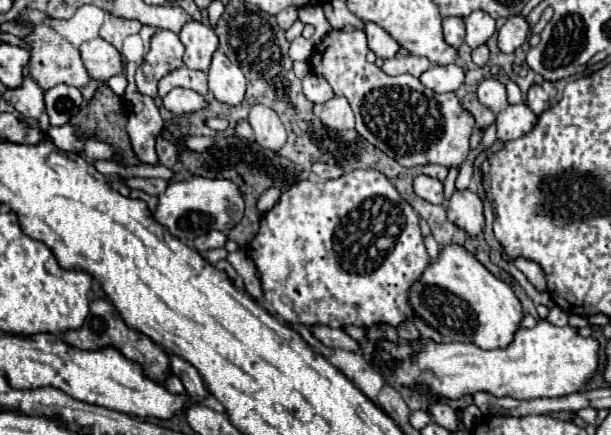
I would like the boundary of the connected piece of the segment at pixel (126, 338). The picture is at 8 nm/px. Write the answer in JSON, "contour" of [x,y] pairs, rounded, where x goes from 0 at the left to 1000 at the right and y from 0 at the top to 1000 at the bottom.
{"contour":[[[155,685],[146,699],[146,726],[142,726],[139,745],[129,759],[103,763],[103,786],[113,791],[113,795],[123,795],[123,800],[133,800],[133,805],[162,805],[162,800],[172,800],[172,795],[188,795],[201,818],[208,818],[211,828],[231,837],[234,855],[247,874],[257,874],[257,878],[267,878],[270,860],[277,851],[277,818],[273,818],[273,809],[260,791],[254,791],[244,772],[237,772],[234,763],[211,754],[201,740],[201,731],[191,717],[191,708],[178,690],[172,690],[172,685]]]}

